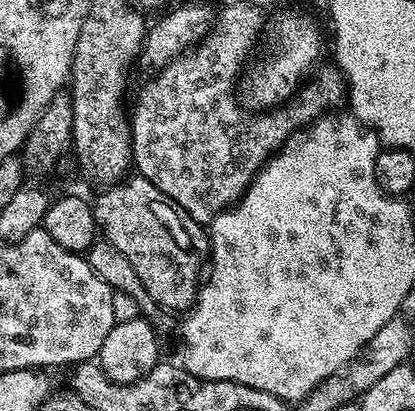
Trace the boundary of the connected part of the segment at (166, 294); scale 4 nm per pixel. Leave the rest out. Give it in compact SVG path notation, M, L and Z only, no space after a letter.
M128 175L114 184L106 185L100 192L103 193L93 200L93 207L95 222L102 239L125 257L140 278L141 286L160 309L172 308L173 311L182 313L190 308L199 292L201 273L204 271L205 257L209 252L208 233L196 224L193 218L189 218L189 214L177 208L168 196L161 194L161 190L157 190L157 186L153 186L153 182L149 182L149 178L144 176Z

